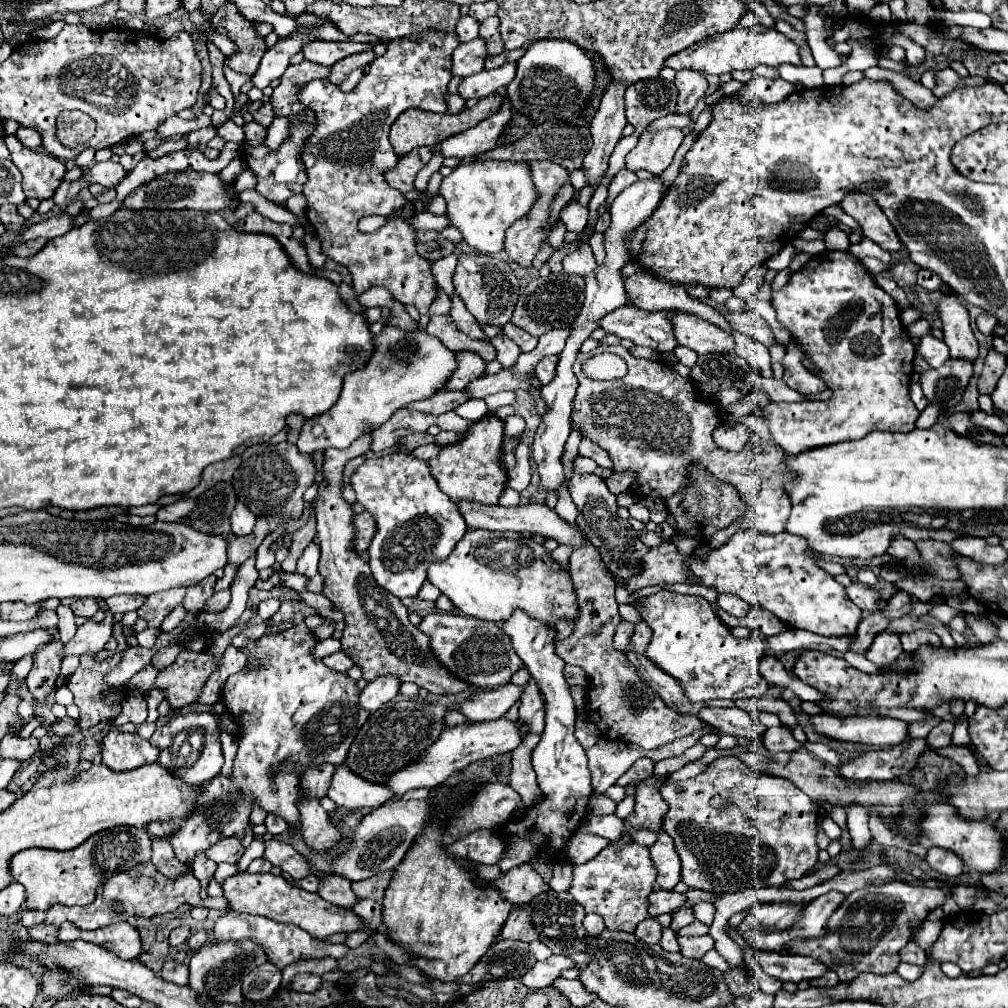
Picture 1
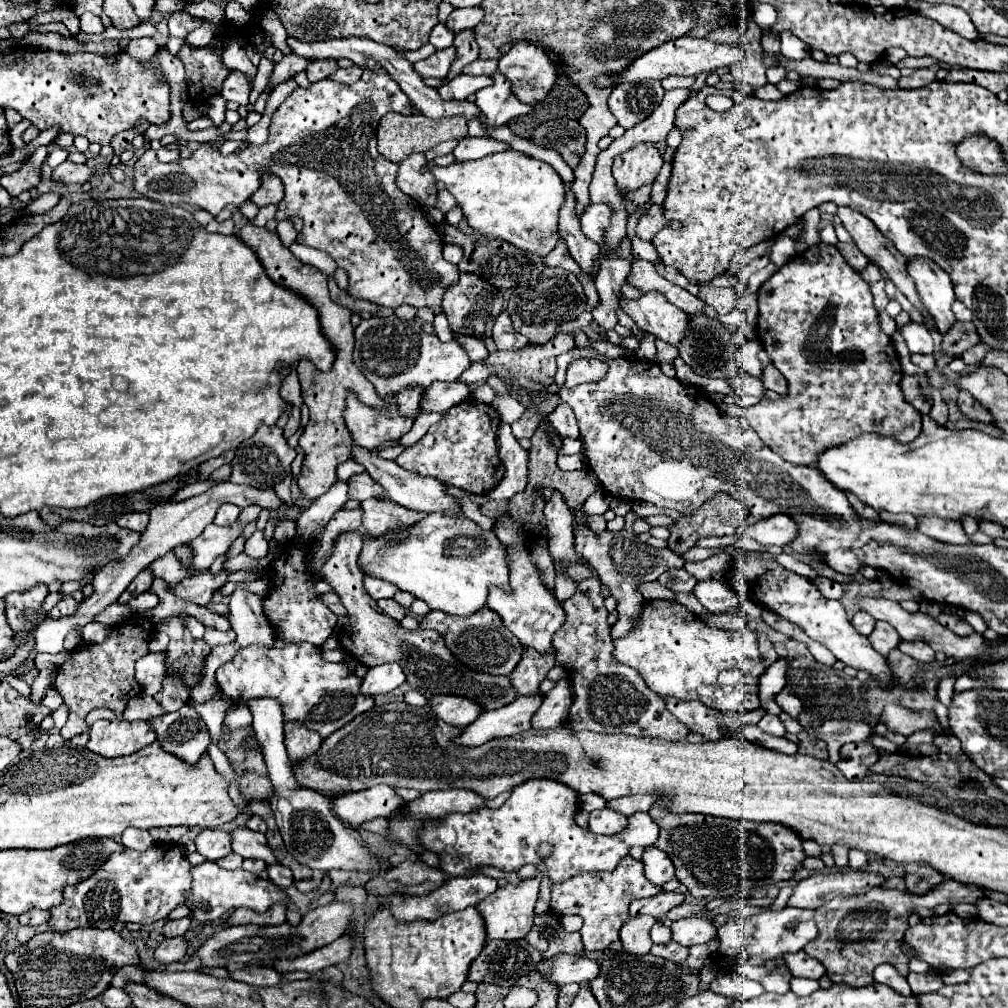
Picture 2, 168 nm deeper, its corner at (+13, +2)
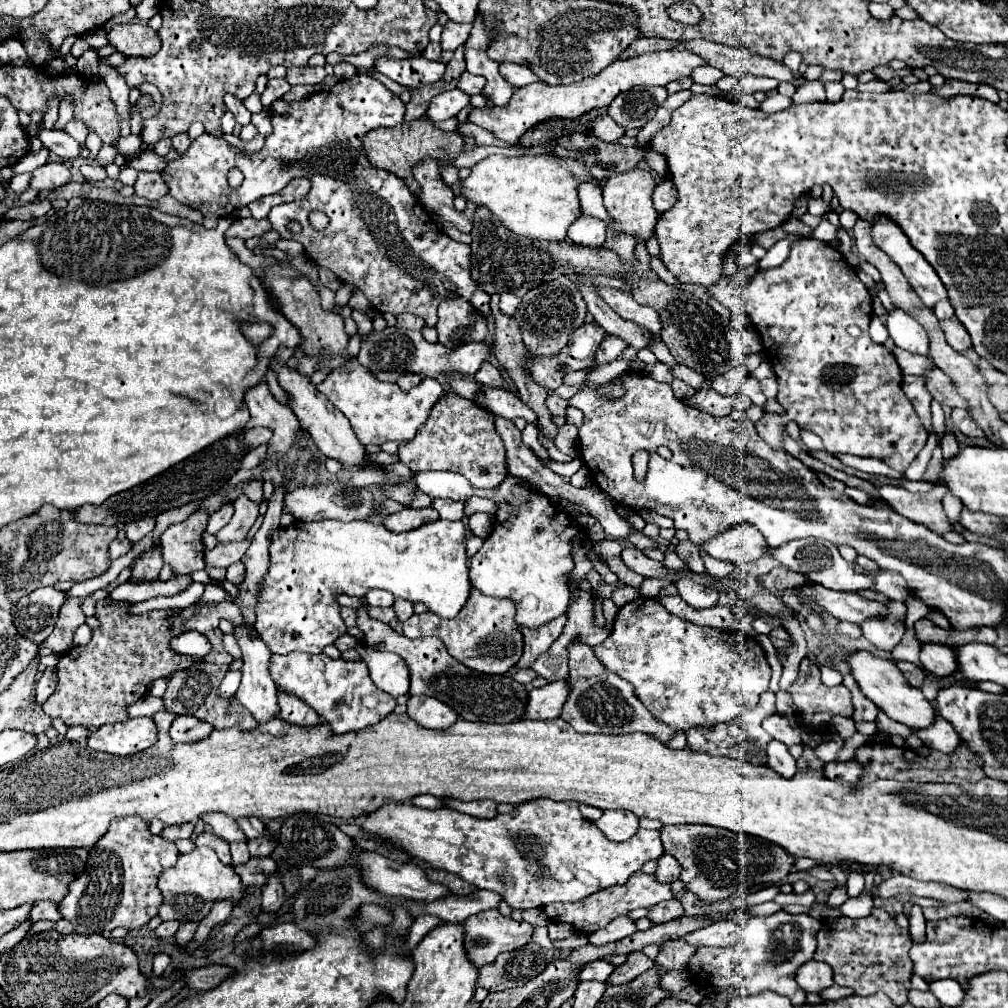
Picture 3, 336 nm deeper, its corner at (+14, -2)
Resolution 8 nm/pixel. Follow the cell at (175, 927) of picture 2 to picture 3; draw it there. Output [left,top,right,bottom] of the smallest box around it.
[156,920,180,938]

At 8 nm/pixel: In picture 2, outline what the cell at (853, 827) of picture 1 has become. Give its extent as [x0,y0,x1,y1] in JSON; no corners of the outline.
[849,850,869,870]

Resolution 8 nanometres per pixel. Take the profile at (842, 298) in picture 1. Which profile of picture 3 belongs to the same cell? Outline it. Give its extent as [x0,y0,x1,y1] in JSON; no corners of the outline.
[744,238,928,472]

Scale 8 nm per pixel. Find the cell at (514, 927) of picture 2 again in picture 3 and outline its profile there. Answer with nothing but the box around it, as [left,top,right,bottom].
[464,908,534,968]

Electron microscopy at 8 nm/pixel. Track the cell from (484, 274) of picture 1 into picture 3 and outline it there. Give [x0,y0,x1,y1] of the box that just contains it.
[436,300,488,346]

